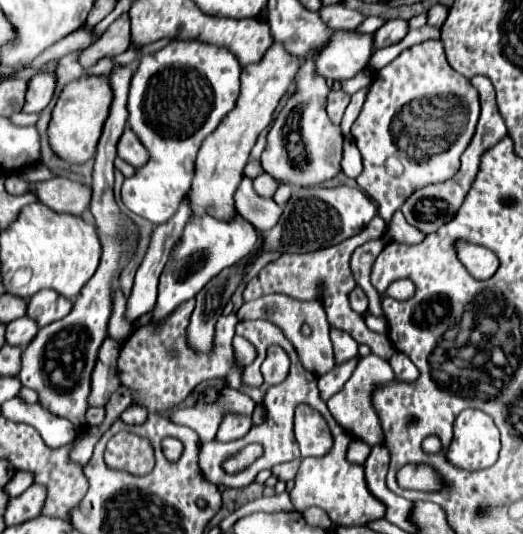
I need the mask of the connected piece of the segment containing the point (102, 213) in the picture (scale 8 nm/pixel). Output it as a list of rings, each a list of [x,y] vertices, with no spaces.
[[[114,66],[110,74],[110,84],[114,90],[114,102],[110,108],[110,116],[104,124],[98,150],[96,150],[96,164],[92,174],[92,202],[90,212],[94,216],[98,236],[102,242],[102,260],[94,276],[86,282],[82,292],[78,294],[74,308],[68,316],[48,324],[46,328],[38,330],[38,336],[28,344],[22,352],[22,370],[18,374],[22,386],[28,386],[38,392],[38,404],[48,412],[70,420],[76,428],[86,428],[86,410],[88,410],[88,396],[90,396],[90,376],[98,358],[98,350],[102,342],[108,338],[108,320],[112,314],[112,286],[120,272],[124,270],[126,262],[134,256],[140,228],[138,224],[120,210],[114,200],[114,158],[116,158],[116,144],[124,132],[128,110],[128,86],[130,86],[132,70]]]

